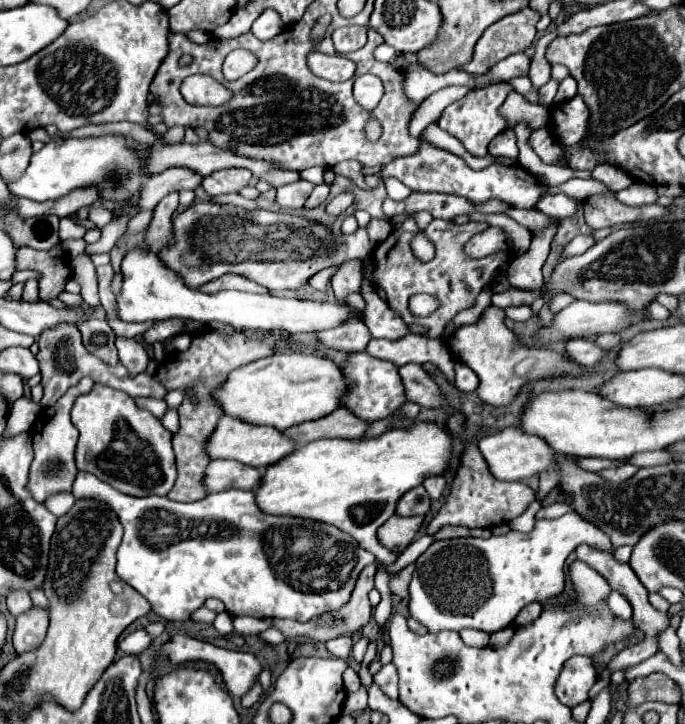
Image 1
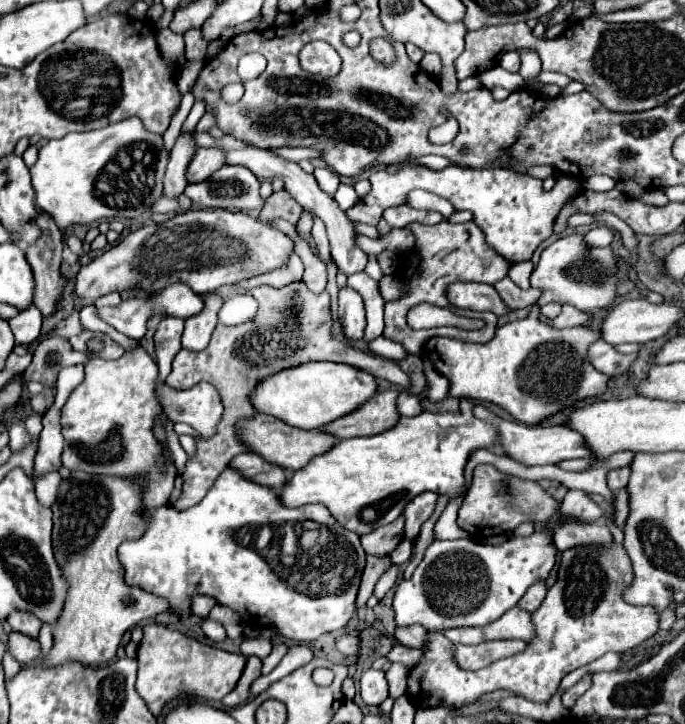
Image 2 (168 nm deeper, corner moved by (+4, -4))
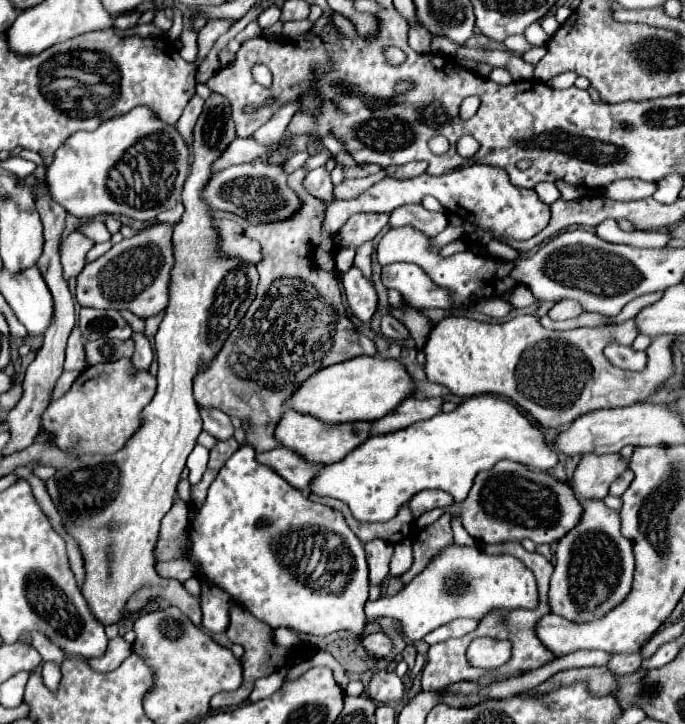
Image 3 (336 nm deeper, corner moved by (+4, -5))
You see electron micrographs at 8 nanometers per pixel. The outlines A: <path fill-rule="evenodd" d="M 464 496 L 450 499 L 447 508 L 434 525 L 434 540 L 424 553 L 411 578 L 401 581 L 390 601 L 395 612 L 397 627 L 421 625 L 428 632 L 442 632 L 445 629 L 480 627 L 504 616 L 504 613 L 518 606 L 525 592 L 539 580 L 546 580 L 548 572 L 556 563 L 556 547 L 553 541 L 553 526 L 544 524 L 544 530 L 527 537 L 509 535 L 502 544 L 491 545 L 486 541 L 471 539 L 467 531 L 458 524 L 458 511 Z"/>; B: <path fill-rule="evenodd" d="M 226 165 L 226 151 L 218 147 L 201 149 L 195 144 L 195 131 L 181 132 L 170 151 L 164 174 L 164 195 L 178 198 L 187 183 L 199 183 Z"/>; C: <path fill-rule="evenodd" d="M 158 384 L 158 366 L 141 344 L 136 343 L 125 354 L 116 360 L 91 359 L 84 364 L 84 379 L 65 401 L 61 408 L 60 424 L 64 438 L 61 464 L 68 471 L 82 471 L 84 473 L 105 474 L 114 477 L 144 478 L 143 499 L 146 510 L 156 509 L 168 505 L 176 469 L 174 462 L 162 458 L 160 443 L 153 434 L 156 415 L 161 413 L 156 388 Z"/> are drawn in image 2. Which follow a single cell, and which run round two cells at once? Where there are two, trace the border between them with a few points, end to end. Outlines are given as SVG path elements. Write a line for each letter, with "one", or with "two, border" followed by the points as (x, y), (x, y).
A: two, border (435, 539), (453, 539), (470, 539)
B: two, border (197, 147), (185, 173), (188, 182)
C: one

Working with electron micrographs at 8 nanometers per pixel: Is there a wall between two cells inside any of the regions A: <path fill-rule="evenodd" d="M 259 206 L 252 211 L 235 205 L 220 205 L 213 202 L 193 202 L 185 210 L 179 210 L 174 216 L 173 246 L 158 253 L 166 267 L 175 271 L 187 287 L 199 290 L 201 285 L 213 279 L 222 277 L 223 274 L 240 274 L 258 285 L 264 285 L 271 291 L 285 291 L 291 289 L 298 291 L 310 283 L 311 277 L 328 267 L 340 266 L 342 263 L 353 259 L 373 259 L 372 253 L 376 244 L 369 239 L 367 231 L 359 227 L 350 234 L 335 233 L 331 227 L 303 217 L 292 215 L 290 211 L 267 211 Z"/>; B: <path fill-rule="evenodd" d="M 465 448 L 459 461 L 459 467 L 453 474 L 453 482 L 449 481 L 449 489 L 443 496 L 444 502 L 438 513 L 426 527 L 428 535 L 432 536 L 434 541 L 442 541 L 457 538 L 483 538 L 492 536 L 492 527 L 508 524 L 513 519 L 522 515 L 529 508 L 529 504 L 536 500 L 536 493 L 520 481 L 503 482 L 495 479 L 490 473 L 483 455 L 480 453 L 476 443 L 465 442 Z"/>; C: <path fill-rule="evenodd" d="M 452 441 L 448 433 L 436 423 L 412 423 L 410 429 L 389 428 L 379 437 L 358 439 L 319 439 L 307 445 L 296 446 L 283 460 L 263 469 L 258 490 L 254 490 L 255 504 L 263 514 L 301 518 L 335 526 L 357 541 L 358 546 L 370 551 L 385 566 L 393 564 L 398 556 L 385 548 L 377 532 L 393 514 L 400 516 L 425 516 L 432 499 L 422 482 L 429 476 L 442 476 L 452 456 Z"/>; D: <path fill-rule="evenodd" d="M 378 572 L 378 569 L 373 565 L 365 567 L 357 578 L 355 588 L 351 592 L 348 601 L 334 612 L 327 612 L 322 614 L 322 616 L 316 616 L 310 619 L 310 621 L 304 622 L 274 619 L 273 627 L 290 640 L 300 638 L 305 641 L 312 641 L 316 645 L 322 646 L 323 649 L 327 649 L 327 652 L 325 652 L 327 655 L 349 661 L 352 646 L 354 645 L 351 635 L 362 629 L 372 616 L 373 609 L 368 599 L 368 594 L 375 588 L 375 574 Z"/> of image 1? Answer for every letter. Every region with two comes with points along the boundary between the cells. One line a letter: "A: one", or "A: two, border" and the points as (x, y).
A: one
B: two, border (490, 530), (486, 527), (444, 524), (432, 536)
C: two, border (420, 485), (410, 488), (396, 502), (394, 513)
D: two, border (350, 636), (348, 634), (340, 634), (321, 645)

